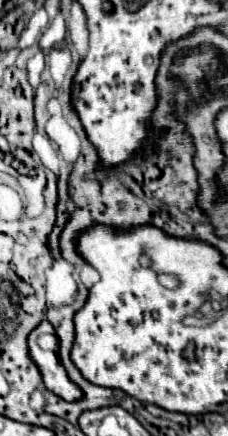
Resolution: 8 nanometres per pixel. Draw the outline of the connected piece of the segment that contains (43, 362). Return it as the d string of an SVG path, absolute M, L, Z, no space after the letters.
M42 320L28 336L28 348L30 348L30 358L34 360L34 364L38 366L44 386L54 392L56 396L64 398L64 400L76 400L80 398L80 388L76 384L70 382L70 378L66 376L66 370L62 366L62 362L58 360L58 340L56 340L56 350L44 350L38 344L38 338L42 334L54 334L54 328L50 322Z

